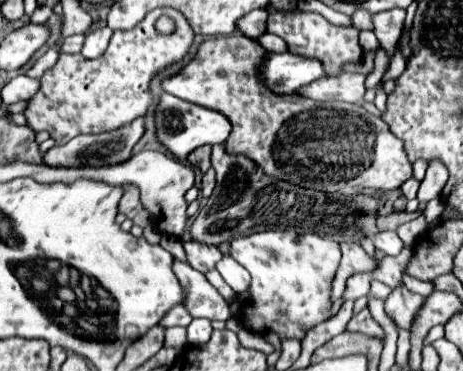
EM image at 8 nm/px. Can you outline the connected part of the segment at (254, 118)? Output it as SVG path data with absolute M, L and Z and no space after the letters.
M245 35L213 37L203 41L197 55L177 75L165 79L161 87L163 91L179 99L223 113L233 127L231 135L225 141L225 151L231 155L245 155L275 179L283 179L301 187L311 187L323 193L333 193L337 191L339 183L389 191L401 187L409 177L413 177L413 169L405 155L403 141L391 133L389 125L381 117L375 117L367 113L361 105L353 103L323 103L307 99L299 93L273 93L259 79L259 67L265 61L265 57L267 51L255 39L249 39Z

